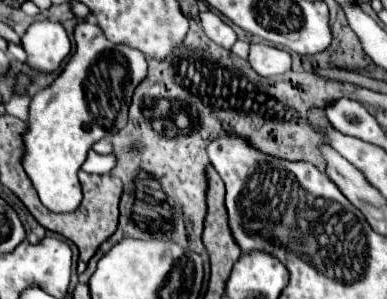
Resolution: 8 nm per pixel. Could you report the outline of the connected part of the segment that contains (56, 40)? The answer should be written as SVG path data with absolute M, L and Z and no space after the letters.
M42 20L42 22L34 22L28 28L28 32L22 36L22 48L28 52L28 64L32 70L36 70L40 74L50 74L50 72L58 70L62 60L70 54L70 40L68 40L62 24Z

